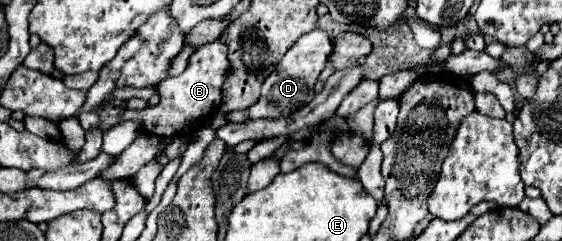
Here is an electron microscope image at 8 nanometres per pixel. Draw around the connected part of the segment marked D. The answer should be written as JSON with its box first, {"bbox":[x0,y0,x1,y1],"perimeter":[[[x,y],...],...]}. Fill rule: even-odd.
{"bbox":[245,28,331,118],"perimeter":[[[315,28],[309,34],[303,34],[285,54],[285,58],[277,64],[277,70],[263,82],[261,88],[261,98],[259,102],[255,102],[251,108],[247,108],[245,112],[249,114],[249,118],[279,118],[279,116],[287,116],[299,108],[303,108],[309,100],[313,100],[315,92],[315,82],[321,74],[321,70],[327,64],[327,56],[331,54],[331,38],[327,36],[327,32]]]}

